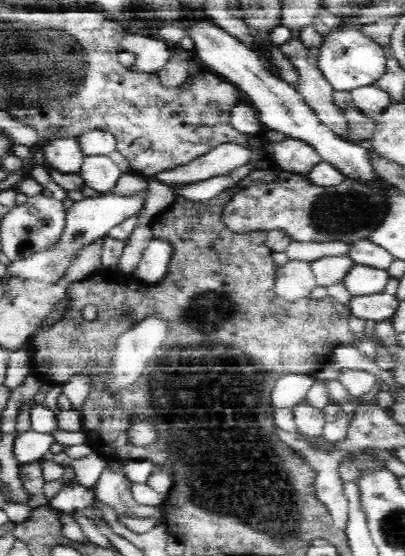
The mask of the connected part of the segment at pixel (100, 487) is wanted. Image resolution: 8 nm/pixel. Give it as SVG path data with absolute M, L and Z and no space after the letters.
M104 469L91 489L102 503L112 507L118 514L130 513L134 517L152 517L162 522L160 505L138 504L130 494L130 481L116 470Z

